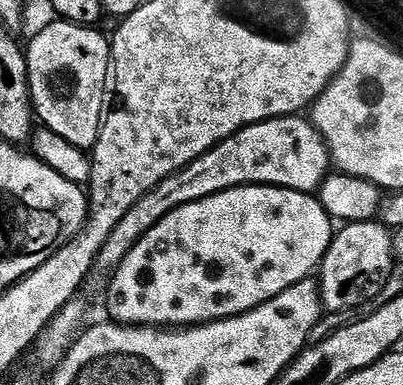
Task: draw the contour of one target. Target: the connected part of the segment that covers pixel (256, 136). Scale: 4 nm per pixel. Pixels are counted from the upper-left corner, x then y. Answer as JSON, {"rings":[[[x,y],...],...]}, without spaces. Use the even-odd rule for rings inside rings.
{"rings":[[[284,115],[280,119],[266,119],[263,123],[254,123],[251,127],[244,128],[243,131],[237,131],[232,137],[228,137],[223,143],[218,143],[200,157],[196,157],[186,167],[164,177],[164,181],[160,181],[160,185],[156,185],[152,189],[148,189],[148,193],[144,193],[146,199],[140,197],[140,201],[136,201],[136,205],[132,205],[132,209],[128,209],[128,213],[124,213],[124,217],[120,217],[120,221],[99,249],[96,258],[97,270],[106,271],[105,273],[113,272],[115,267],[121,265],[123,257],[130,252],[131,247],[142,238],[142,234],[148,229],[152,229],[152,225],[156,225],[168,213],[172,213],[172,209],[176,209],[180,205],[200,201],[204,197],[227,191],[233,187],[251,185],[287,187],[293,191],[315,192],[328,174],[328,153],[322,135],[315,130],[313,122],[302,118],[304,117]]]}

